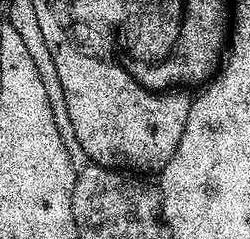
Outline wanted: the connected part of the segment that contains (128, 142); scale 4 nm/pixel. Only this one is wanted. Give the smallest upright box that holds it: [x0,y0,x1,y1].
[41,18,191,176]

